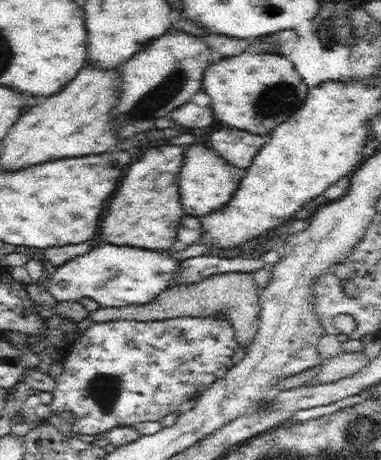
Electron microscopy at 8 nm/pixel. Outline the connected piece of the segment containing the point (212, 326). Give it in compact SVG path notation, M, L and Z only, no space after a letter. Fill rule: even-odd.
M199 314L199 316L177 316L164 318L161 320L146 320L139 322L138 320L114 320L111 322L103 322L101 324L91 323L90 326L81 331L77 338L72 340L73 346L69 350L69 354L63 356L60 361L63 365L63 373L56 380L56 389L52 392L53 400L50 402L52 412L58 414L68 414L70 419L66 420L66 428L77 434L98 434L103 433L115 425L136 425L140 422L148 420L159 421L165 415L175 415L175 411L179 408L179 404L183 404L186 400L196 400L205 390L209 390L211 386L222 380L225 374L235 366L235 350L241 345L233 327L233 321L229 317L218 318L214 314Z

